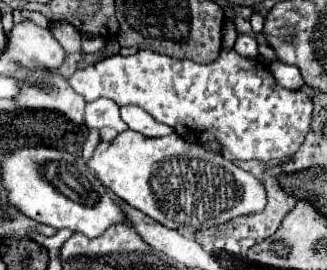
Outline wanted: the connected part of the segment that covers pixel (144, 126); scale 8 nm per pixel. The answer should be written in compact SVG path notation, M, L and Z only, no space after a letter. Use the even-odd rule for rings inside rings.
M120 107L122 113L122 121L136 133L142 133L144 137L162 137L162 135L172 135L174 129L170 129L168 125L162 125L158 121L154 121L154 117L150 117L144 109L138 107Z

